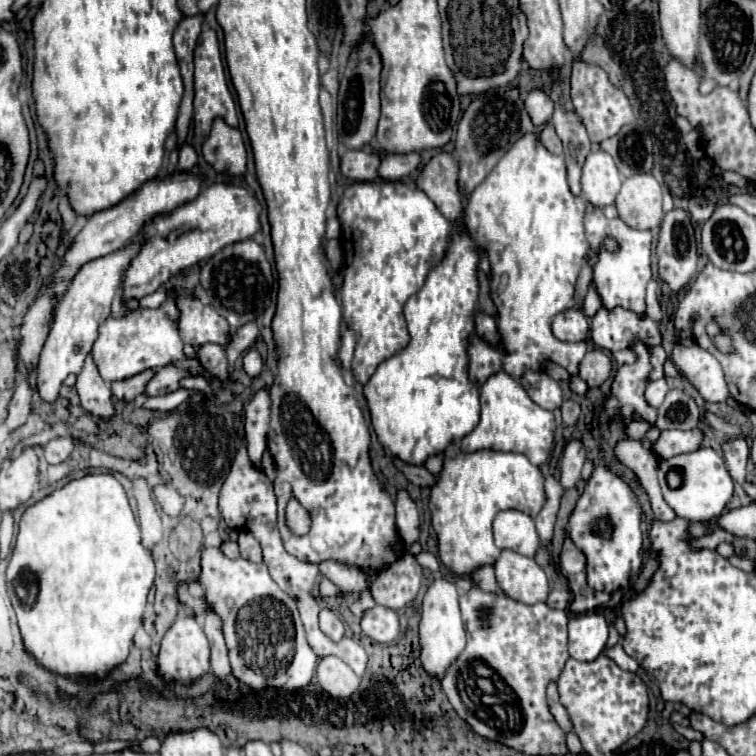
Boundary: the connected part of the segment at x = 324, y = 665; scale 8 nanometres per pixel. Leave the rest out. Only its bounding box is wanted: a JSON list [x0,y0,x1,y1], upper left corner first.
[316,655,360,697]

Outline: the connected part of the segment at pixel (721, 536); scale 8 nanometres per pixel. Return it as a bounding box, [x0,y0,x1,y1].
[690,528,734,550]

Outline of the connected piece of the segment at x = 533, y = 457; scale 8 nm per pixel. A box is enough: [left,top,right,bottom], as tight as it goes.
[460,371,556,467]

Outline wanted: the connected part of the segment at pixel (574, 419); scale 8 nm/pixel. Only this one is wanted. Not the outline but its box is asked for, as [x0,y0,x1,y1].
[562,401,580,425]

